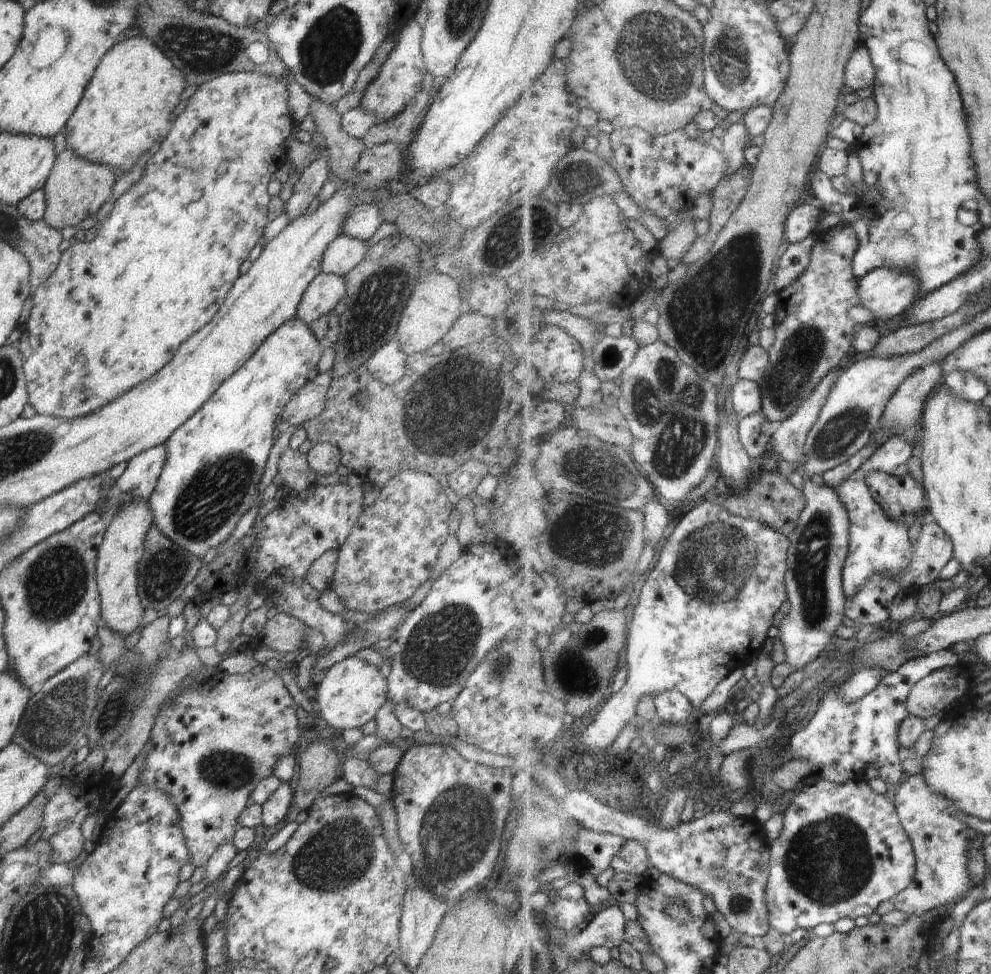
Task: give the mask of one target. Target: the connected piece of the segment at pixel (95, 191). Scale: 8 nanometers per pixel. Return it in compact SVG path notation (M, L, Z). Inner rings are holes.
M66 147L58 154L43 187L46 198L46 213L43 220L48 226L60 231L66 227L79 225L87 217L94 218L100 207L111 199L116 181L116 172L110 166L84 160Z

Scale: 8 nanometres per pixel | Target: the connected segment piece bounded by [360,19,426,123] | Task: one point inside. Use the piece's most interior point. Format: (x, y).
(399, 80)

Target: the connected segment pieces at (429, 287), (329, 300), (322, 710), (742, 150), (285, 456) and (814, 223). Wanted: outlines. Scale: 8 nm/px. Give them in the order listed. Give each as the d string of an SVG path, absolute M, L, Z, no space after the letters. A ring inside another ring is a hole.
M438 271L420 274L412 292L410 302L406 304L397 327L397 341L400 350L406 355L423 353L424 350L441 342L454 322L461 317L462 287L457 280Z
M320 273L304 292L295 316L302 322L311 324L314 320L334 312L336 305L345 300L345 297L346 278L344 275Z
M349 657L336 662L325 671L325 674L320 685L314 687L311 695L317 717L325 720L330 728L340 732L359 728L374 719L388 698L387 682L379 672L379 668L360 658Z
M738 122L726 130L723 152L728 158L728 174L725 178L732 178L736 172L748 165L746 150L753 144L752 134L746 122Z
M285 448L278 462L278 473L284 479L283 485L294 494L307 490L311 485L315 485L317 475L308 465L306 453L299 452L298 449Z
M802 204L787 220L787 241L797 244L814 234L823 218L823 212L810 204Z

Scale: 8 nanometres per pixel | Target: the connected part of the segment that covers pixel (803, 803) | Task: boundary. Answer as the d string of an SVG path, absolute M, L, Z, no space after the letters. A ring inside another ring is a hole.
M821 779L819 783L807 787L798 796L795 796L791 807L785 812L785 827L780 837L772 843L771 850L772 869L771 881L767 891L767 902L771 908L772 927L781 934L790 935L792 932L796 932L798 928L815 930L818 926L823 926L824 923L833 925L834 922L846 917L856 919L860 916L872 916L882 902L892 900L904 893L904 890L907 890L916 881L917 876L918 859L915 844L912 843L907 828L903 826L896 801L886 794L878 794L878 792L872 790L869 781L862 783L851 781L846 784L839 784L832 782L832 780Z

